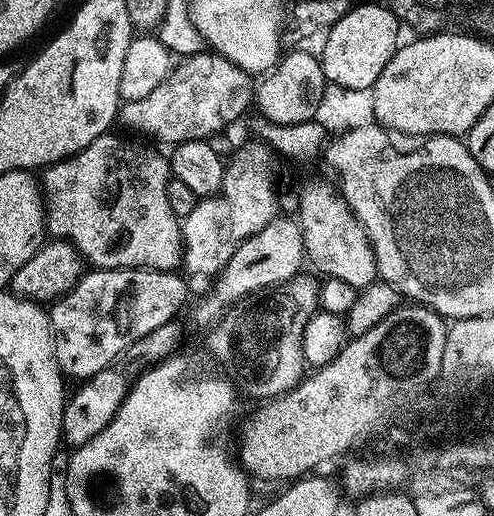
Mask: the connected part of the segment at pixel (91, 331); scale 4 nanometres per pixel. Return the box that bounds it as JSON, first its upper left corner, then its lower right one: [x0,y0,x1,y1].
[50,267,188,381]

